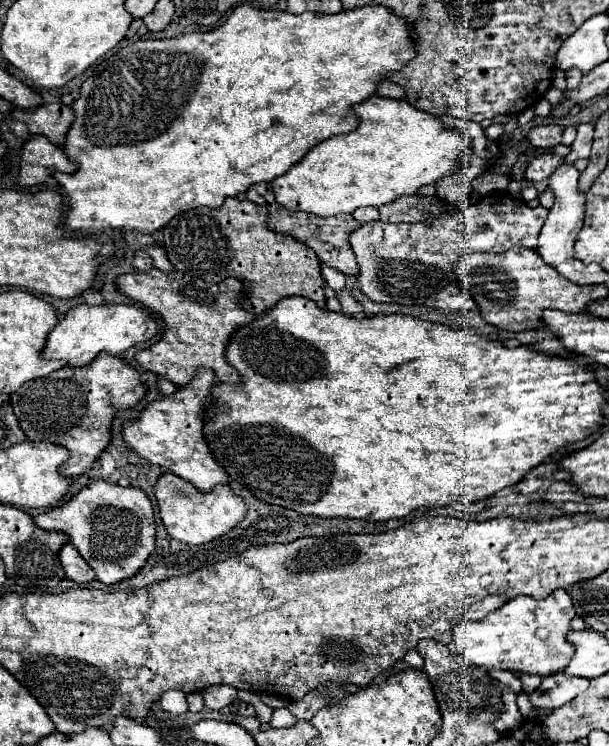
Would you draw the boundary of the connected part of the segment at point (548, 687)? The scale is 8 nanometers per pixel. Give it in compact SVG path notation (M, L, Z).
M552 673L544 677L540 687L528 693L528 699L534 709L556 709L570 703L574 697L584 693L590 685L590 679L572 677L566 673Z

